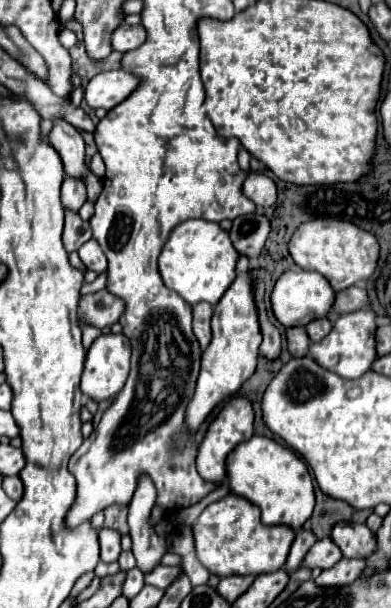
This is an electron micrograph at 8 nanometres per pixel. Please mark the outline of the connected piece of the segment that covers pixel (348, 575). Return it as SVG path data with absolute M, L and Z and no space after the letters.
M341 559L333 565L333 569L325 569L317 579L313 579L319 587L343 587L351 585L361 569L365 565L365 559Z

